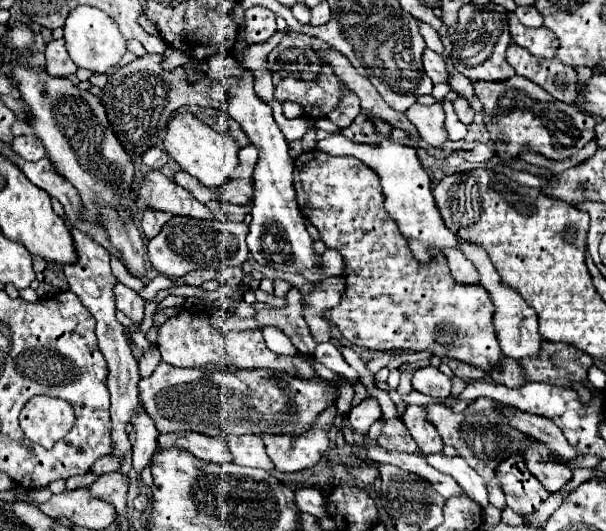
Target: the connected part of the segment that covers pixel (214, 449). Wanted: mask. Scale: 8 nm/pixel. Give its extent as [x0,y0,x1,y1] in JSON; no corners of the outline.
[158,431,232,465]

